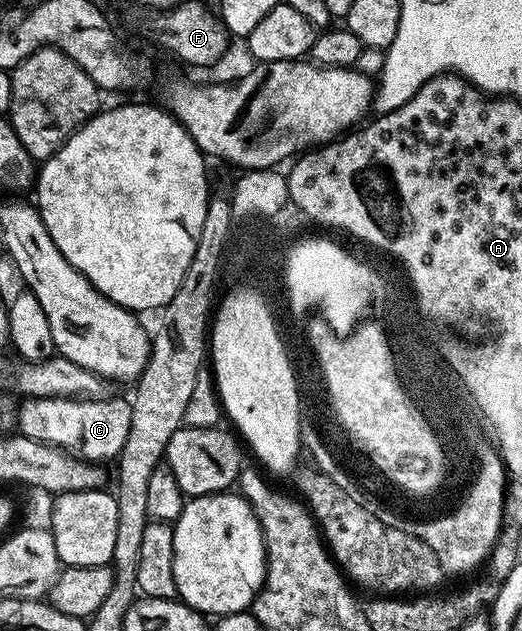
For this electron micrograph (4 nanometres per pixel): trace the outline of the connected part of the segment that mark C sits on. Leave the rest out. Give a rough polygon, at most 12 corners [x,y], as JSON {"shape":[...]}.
{"shape":[[29,397],[18,432],[84,461],[118,458],[130,400]]}

